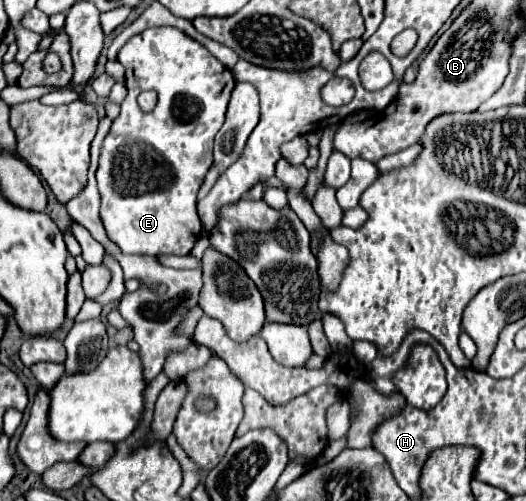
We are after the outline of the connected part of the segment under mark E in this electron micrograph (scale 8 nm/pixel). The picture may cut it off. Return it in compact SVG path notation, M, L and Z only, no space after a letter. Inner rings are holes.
M152 27L134 35L116 55L126 67L128 95L122 101L120 115L112 121L108 135L102 141L100 165L96 171L100 191L100 219L108 239L122 253L140 255L188 255L194 247L202 223L196 213L196 195L204 181L208 167L212 165L214 135L224 123L224 113L230 93L236 85L228 67L212 57L198 41L190 39L174 27ZM144 89L158 93L154 111L140 111L136 97Z

